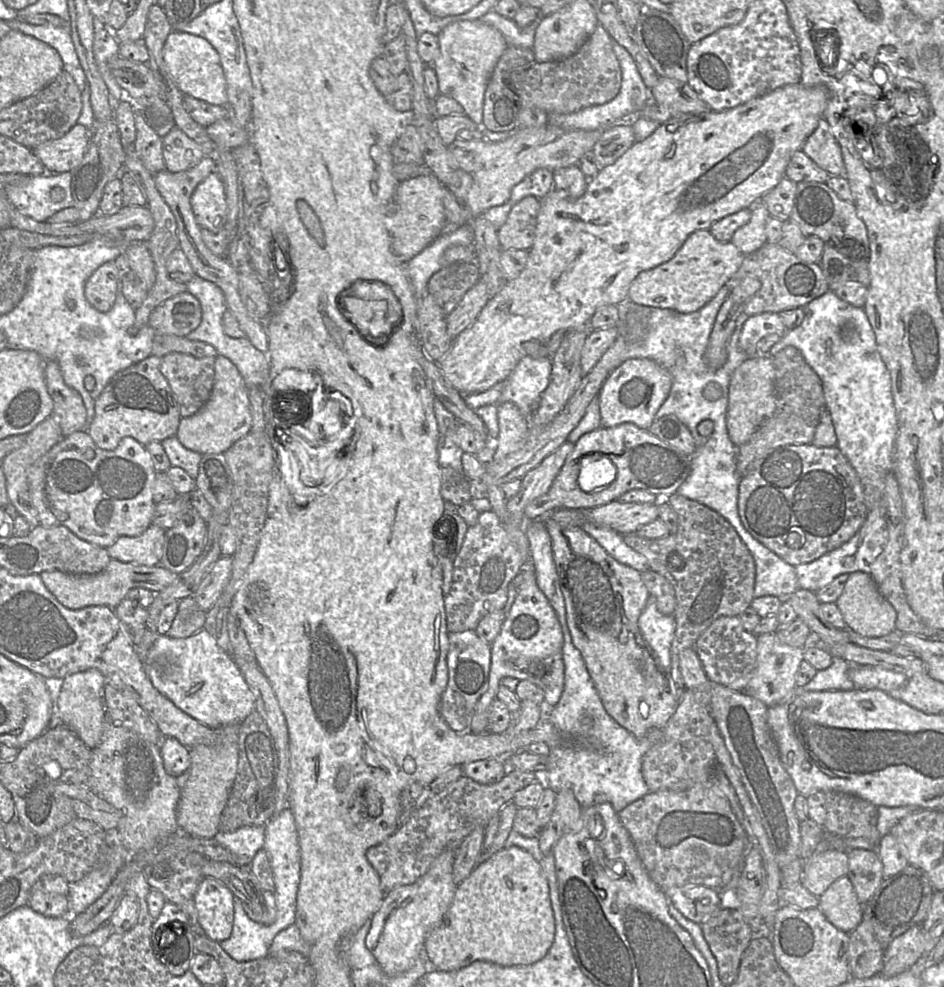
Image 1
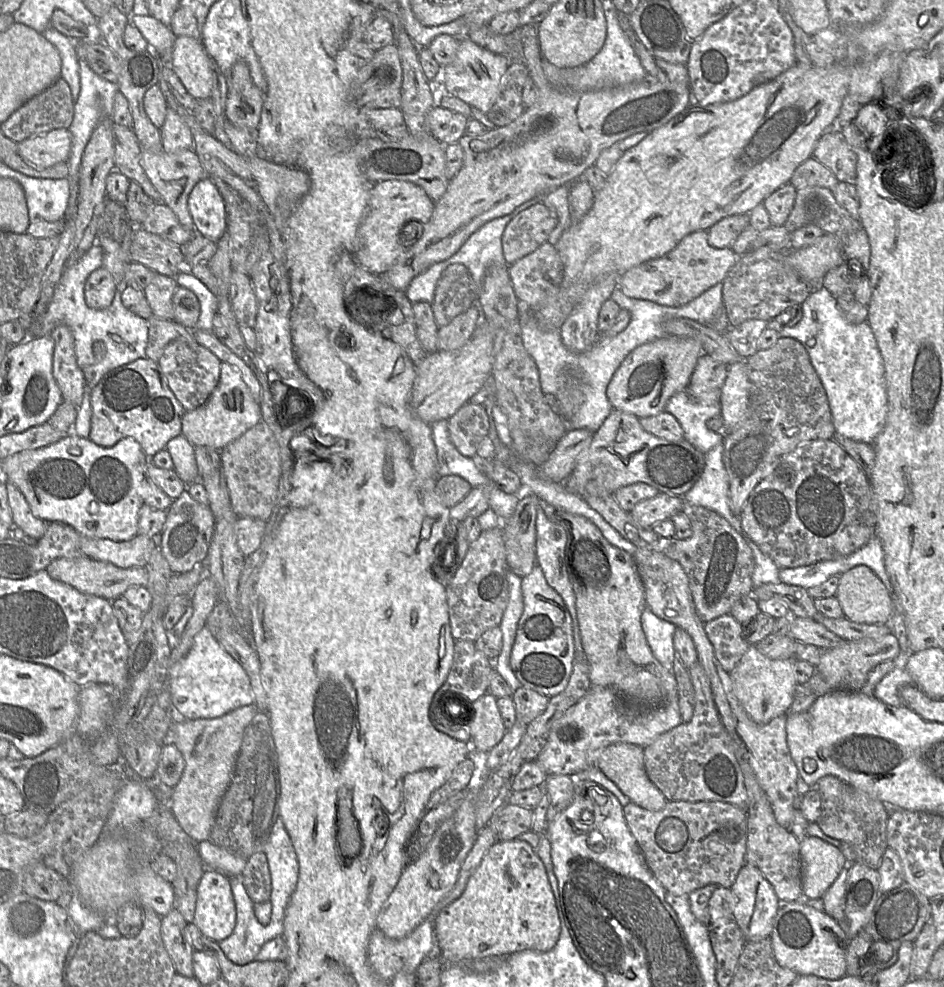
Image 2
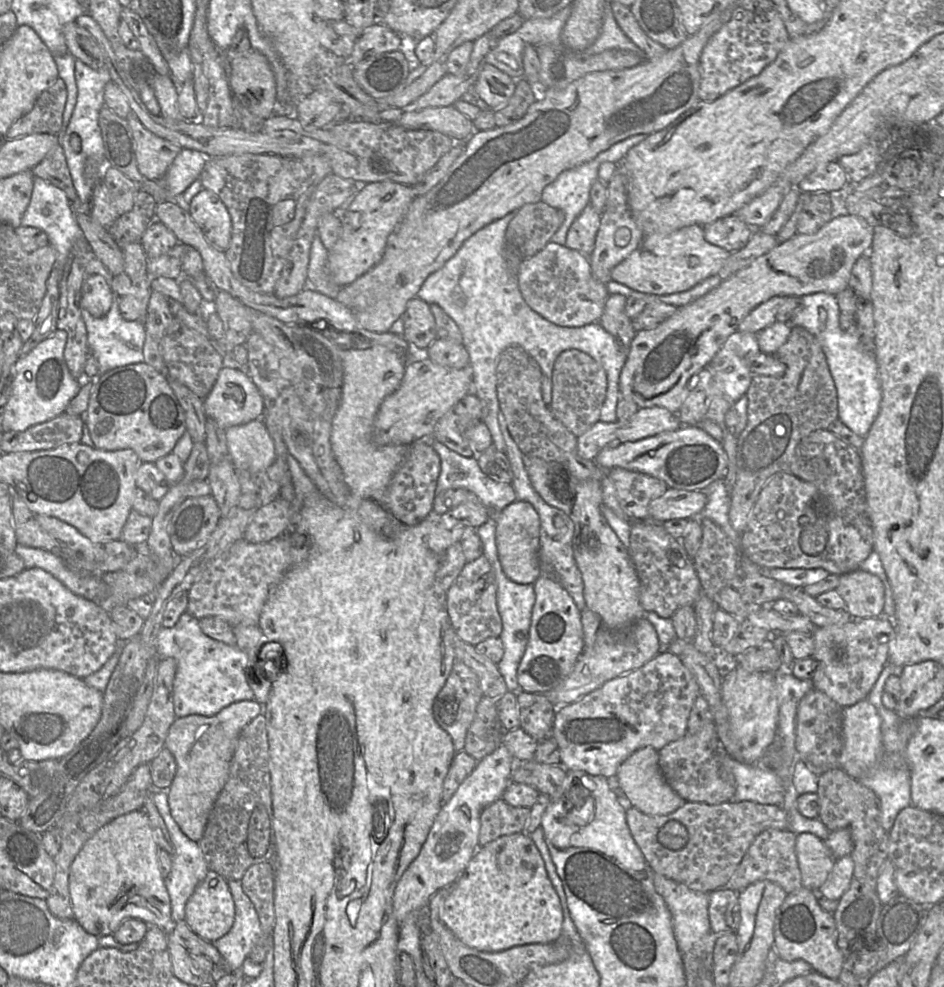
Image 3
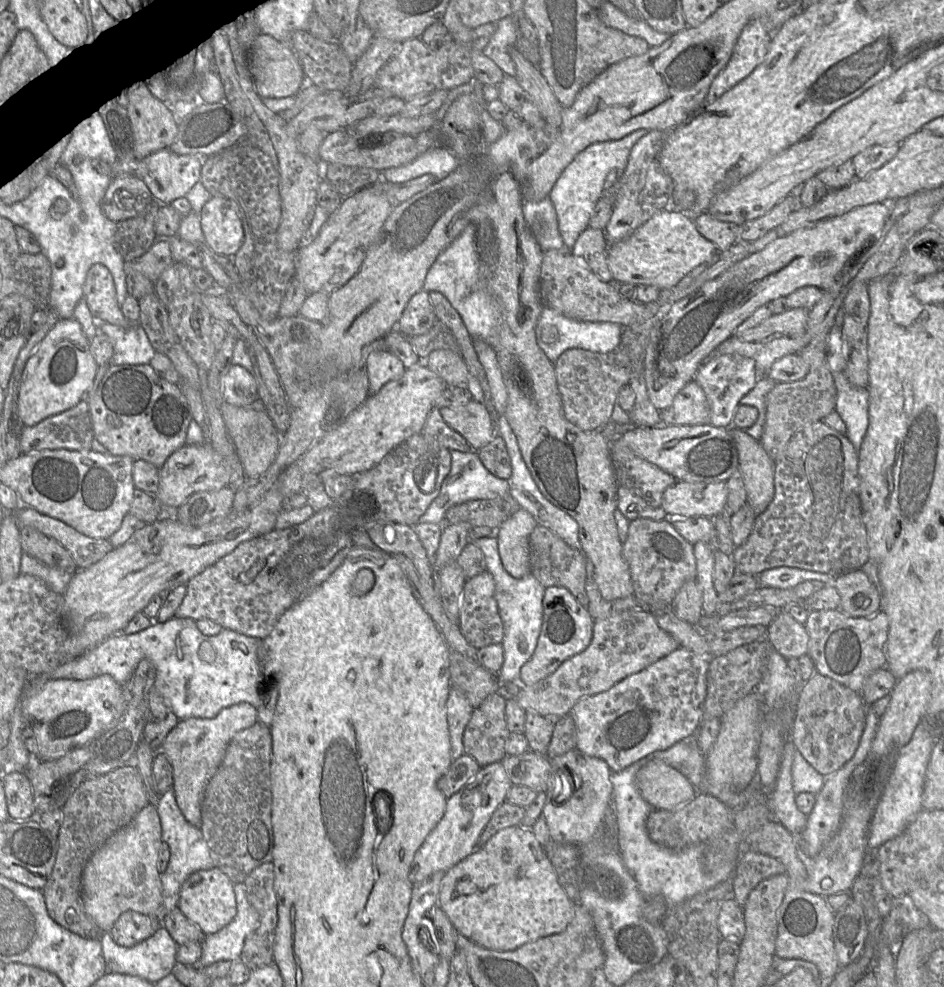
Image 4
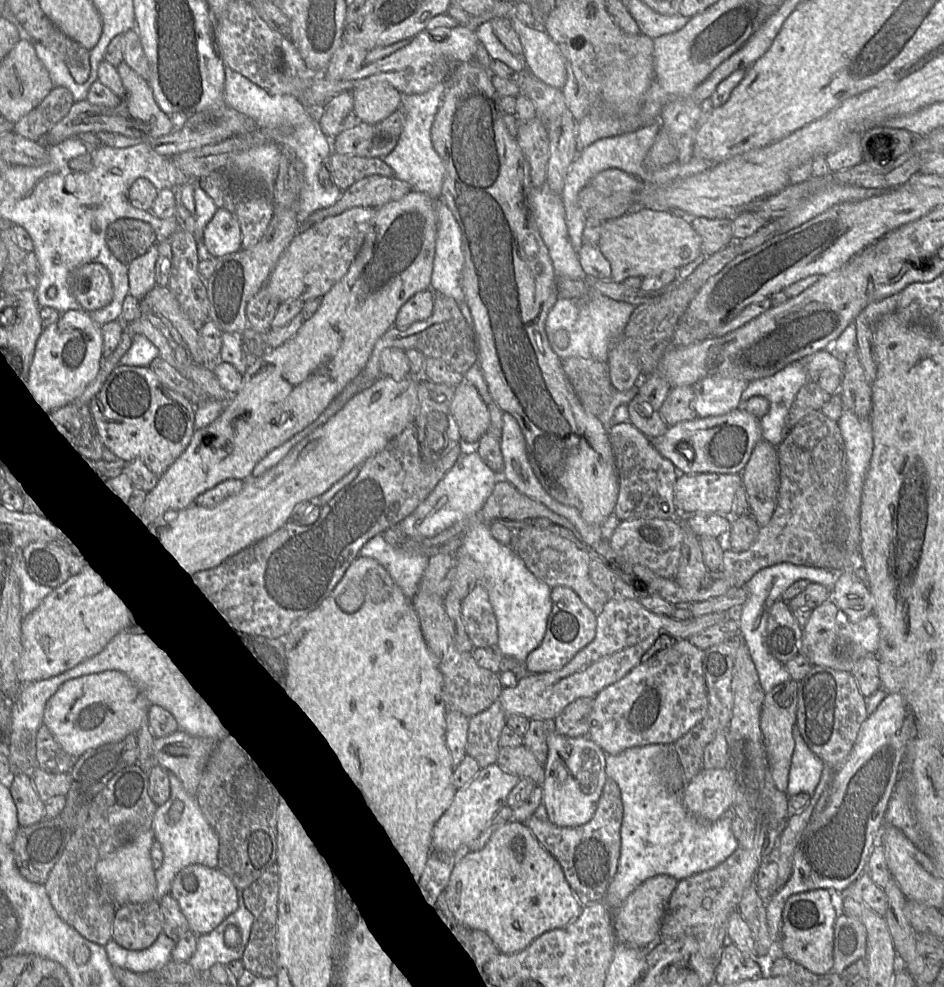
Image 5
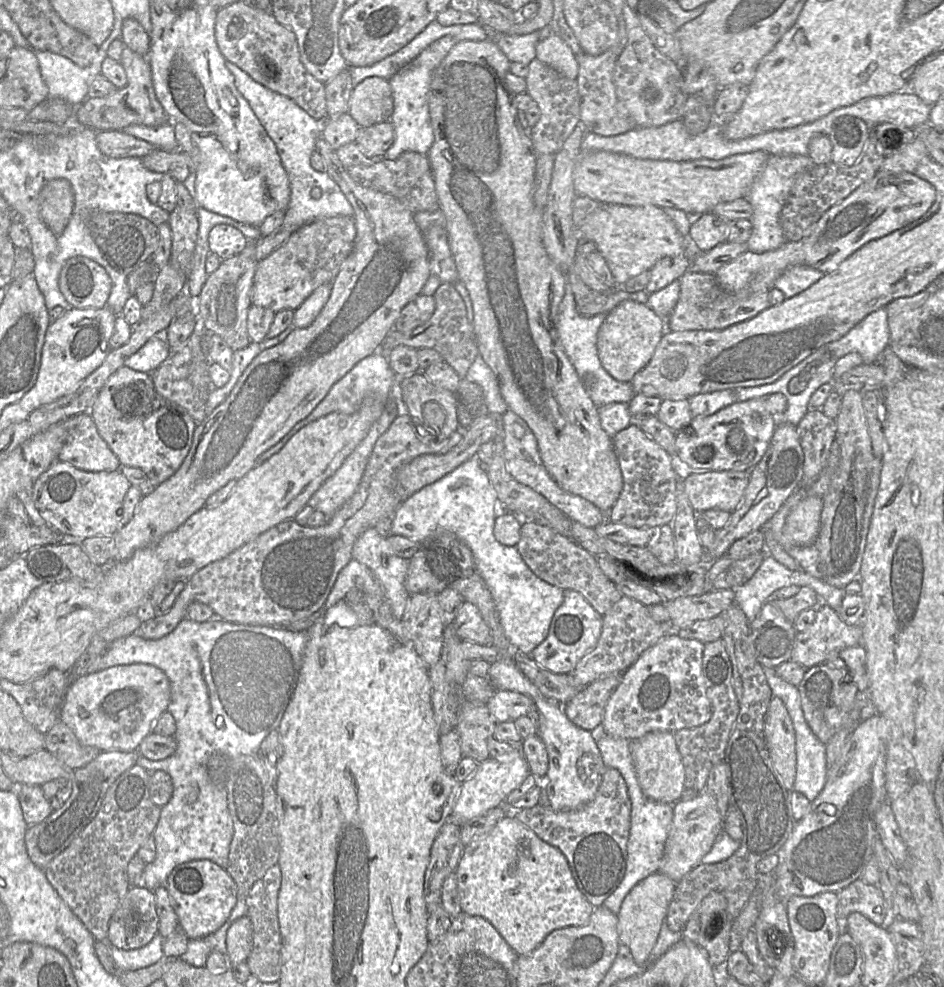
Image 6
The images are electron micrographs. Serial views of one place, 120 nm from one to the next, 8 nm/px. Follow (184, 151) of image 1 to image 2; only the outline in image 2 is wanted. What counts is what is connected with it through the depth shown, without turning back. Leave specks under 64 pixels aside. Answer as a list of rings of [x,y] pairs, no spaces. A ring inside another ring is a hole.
[[[168,107],[166,118],[161,127],[162,147],[166,153],[176,153],[181,150],[193,150],[194,140],[191,130],[181,117]]]

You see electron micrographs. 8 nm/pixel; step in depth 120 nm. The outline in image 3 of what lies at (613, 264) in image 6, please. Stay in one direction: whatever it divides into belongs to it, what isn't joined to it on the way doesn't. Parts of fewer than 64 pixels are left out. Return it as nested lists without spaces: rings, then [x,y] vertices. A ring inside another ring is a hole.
[[[692,224],[671,232],[645,235],[640,246],[612,269],[610,277],[638,292],[665,296],[686,291],[704,279],[717,275],[730,254],[706,241],[703,226]]]

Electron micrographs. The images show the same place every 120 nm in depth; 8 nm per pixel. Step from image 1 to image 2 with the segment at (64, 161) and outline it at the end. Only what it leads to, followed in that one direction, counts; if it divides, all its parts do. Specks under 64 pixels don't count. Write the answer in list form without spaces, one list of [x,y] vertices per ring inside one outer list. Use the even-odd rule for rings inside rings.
[[[55,129],[17,143],[18,153],[38,168],[48,168],[68,161],[71,142],[69,129]]]

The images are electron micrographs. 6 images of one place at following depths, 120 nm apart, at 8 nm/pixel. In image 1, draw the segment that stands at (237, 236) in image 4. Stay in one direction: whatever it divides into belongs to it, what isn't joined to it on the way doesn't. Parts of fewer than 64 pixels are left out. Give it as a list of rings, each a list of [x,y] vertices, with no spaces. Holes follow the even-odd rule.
[[[215,171],[193,191],[190,199],[193,214],[202,229],[218,232],[228,216],[224,184]]]

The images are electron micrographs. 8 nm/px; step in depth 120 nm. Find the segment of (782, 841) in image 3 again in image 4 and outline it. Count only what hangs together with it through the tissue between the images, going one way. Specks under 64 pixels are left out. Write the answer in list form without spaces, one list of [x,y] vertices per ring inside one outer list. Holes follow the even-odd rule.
[[[752,850],[742,852],[732,875],[733,898],[743,907],[758,883],[783,873],[786,868],[778,859]]]

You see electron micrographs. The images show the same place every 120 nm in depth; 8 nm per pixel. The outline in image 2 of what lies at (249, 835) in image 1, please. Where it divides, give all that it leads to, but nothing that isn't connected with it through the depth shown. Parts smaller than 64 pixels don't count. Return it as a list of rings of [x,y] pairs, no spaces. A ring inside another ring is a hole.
[[[209,839],[197,843],[196,849],[207,869],[219,871],[229,878],[240,877],[248,860],[216,846]]]

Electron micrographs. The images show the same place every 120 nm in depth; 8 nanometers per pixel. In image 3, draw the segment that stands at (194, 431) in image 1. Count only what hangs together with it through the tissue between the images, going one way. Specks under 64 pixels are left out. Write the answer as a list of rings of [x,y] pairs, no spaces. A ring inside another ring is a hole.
[[[224,356],[224,365],[208,395],[203,399],[206,417],[216,421],[223,430],[259,419],[264,414],[262,395],[245,369],[239,369]]]

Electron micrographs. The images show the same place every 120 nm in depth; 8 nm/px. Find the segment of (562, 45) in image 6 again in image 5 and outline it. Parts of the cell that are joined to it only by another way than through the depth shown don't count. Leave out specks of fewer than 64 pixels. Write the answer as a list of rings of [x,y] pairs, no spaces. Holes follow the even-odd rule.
[[[516,5],[512,8],[509,19],[519,35],[522,46],[524,48],[525,68],[528,67],[533,74],[544,83],[555,88],[562,89],[567,80],[567,71],[565,61],[558,45],[553,41],[549,34],[544,30],[538,30],[528,26],[516,16]]]

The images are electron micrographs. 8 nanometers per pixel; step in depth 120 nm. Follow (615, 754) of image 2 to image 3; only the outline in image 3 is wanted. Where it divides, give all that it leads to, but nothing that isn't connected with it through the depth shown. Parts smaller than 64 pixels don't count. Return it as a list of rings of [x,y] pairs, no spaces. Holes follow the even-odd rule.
[[[643,747],[633,752],[618,767],[616,786],[627,799],[628,805],[648,814],[667,815],[686,803],[666,782],[659,767],[659,755],[652,747]]]

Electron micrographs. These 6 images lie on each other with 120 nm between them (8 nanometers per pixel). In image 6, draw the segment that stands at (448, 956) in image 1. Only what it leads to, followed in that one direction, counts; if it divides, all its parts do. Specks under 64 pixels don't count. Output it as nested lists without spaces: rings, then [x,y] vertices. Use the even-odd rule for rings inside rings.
[[[513,814],[464,847],[455,873],[461,912],[488,920],[517,956],[533,952],[556,929],[587,924],[594,911],[579,890],[564,854],[541,840]]]

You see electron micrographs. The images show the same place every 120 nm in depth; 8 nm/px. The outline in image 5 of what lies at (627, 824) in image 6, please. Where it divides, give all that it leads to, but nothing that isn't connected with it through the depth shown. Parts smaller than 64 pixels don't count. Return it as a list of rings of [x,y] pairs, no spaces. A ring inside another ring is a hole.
[[[607,776],[597,809],[587,823],[576,827],[559,827],[550,820],[541,821],[535,815],[522,823],[558,861],[574,895],[584,906],[604,902],[608,887],[616,875],[621,851],[622,819],[621,790],[618,784]]]

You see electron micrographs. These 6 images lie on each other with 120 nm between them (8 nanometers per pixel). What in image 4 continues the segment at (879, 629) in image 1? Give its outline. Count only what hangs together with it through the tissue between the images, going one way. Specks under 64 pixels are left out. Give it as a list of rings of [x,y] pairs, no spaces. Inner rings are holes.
[[[861,570],[837,576],[831,582],[840,596],[840,607],[850,617],[872,617],[881,610],[881,593]]]

